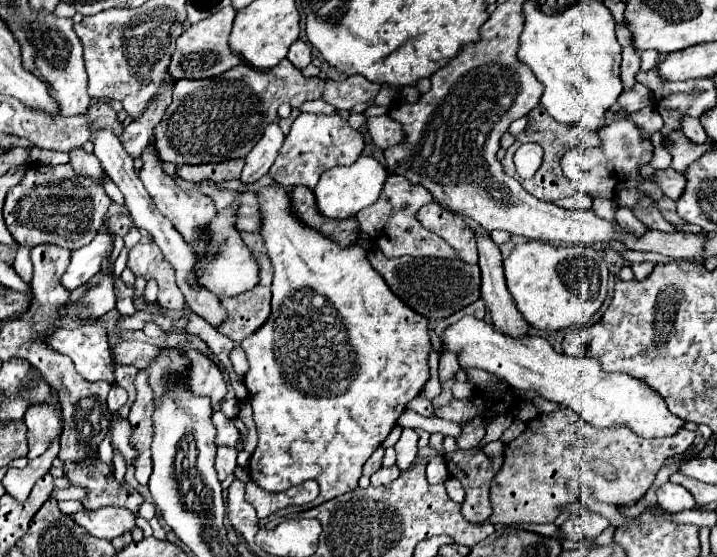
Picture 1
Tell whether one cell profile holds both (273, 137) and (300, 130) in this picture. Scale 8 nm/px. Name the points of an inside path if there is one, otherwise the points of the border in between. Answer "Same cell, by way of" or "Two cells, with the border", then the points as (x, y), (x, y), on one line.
Two cells, with the border (269, 173), (271, 166), (275, 163), (275, 160), (277, 159), (277, 156), (279, 155), (279, 152), (281, 151), (283, 144), (285, 143), (286, 135)

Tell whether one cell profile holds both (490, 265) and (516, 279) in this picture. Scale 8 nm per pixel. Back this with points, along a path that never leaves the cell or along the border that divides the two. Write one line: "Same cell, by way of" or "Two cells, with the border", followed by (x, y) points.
Two cells, with the border (502, 260), (509, 292), (515, 301), (517, 310), (521, 312), (523, 318), (525, 318), (530, 326)

